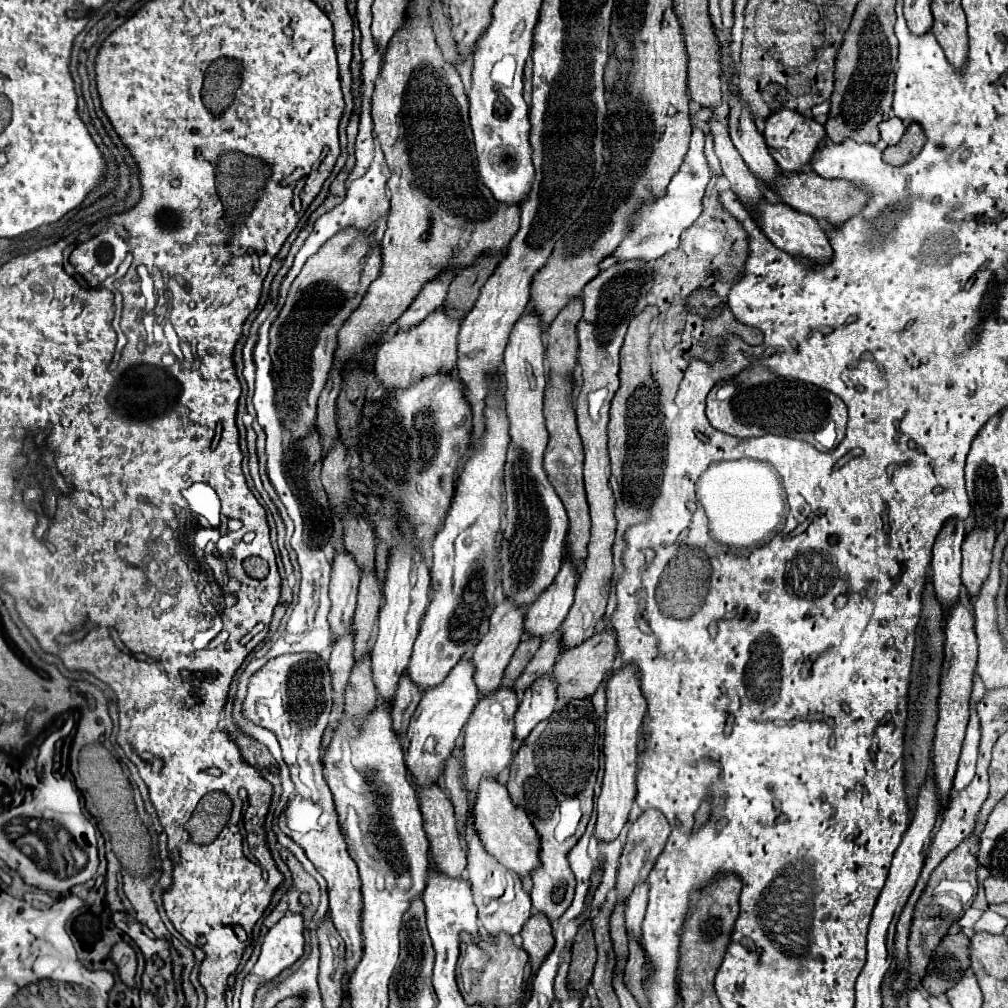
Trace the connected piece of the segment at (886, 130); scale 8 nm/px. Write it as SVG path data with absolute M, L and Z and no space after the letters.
M892 116L892 118L888 118L888 120L884 120L884 122L880 124L880 136L882 136L882 140L884 140L888 146L900 142L900 138L904 136L904 132L906 132L906 126L904 126L904 122L902 122L900 118L896 118L896 116Z

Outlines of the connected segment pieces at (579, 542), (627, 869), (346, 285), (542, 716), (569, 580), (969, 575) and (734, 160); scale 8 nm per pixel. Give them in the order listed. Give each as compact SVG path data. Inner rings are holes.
M578 296L570 298L570 302L562 308L560 316L556 316L548 326L548 360L550 360L550 380L546 386L546 400L544 400L544 416L546 416L546 428L550 434L550 442L544 454L544 470L550 478L550 484L554 486L556 494L564 502L564 508L570 518L570 530L568 530L568 542L566 548L578 566L582 568L582 560L586 558L586 544L590 538L590 516L588 516L588 502L582 482L582 442L580 434L576 430L576 414L572 404L572 384L570 374L576 368L578 360L578 322L582 316L582 300Z
M658 810L642 812L642 816L630 826L628 842L626 842L626 846L622 850L622 856L620 856L620 870L618 870L618 878L616 878L616 902L624 902L626 904L628 896L634 890L634 886L648 878L656 858L664 850L668 834L670 834L670 824L664 818L664 814L658 812Z
M344 228L310 256L294 280L286 304L270 328L272 376L276 384L276 406L292 438L302 438L314 426L316 400L326 384L338 346L338 330L360 306L368 286L382 272L380 246L372 232Z
M540 676L530 688L526 688L520 708L516 712L516 738L526 738L532 728L546 720L558 704L558 688L552 676Z
M564 556L562 568L556 574L554 582L526 610L524 628L528 636L546 636L560 628L574 602L576 574L578 574L576 566L568 556Z
M974 528L962 544L962 584L968 590L968 596L974 600L990 574L992 548L996 534L994 530Z
M712 122L712 132L714 132L716 156L720 158L724 176L730 180L730 188L738 194L740 202L754 214L756 204L764 198L760 188L758 188L756 178L752 176L752 172L744 164L742 156L736 152L736 148L728 136L728 130L722 124Z

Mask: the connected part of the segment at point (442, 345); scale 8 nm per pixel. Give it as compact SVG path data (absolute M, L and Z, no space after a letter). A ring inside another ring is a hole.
M440 306L436 312L426 316L418 326L398 330L392 334L378 350L374 370L382 384L388 390L406 388L406 384L412 384L412 380L418 380L418 376L426 376L428 372L446 370L450 372L456 366L456 352L458 352L458 332L460 332L462 318L448 316L448 310Z

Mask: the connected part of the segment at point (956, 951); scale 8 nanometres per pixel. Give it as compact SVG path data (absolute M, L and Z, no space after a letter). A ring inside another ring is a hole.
M948 934L930 954L930 964L922 986L930 996L940 996L952 988L970 966L970 938L966 934Z

